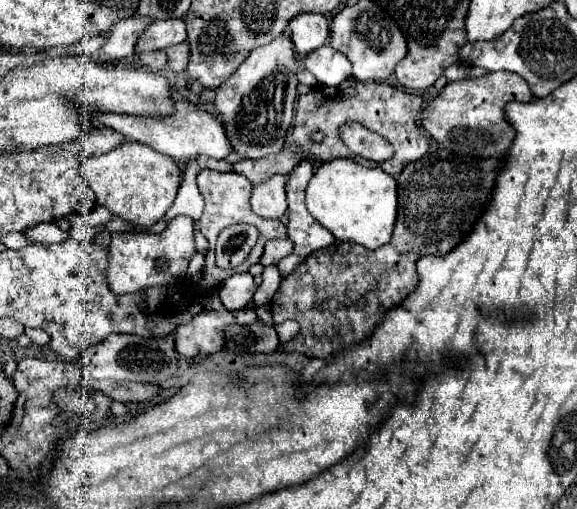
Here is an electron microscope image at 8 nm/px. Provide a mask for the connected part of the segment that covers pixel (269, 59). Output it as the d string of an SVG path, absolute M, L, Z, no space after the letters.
M284 33L284 35L276 37L274 41L270 41L268 45L250 51L250 55L240 63L240 69L236 69L232 73L232 77L228 77L220 85L220 89L216 93L216 113L220 115L220 119L226 127L228 139L232 141L232 149L238 155L248 157L248 159L262 159L262 157L282 151L284 137L286 137L288 125L294 115L294 101L298 97L298 91L296 91L300 85L300 81L296 77L298 69L300 69L300 61L294 53L292 39L290 39L290 35Z

